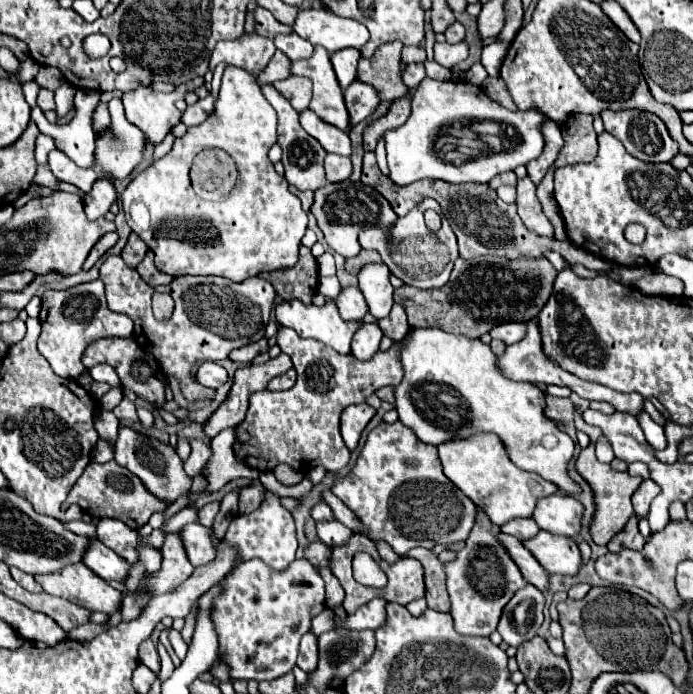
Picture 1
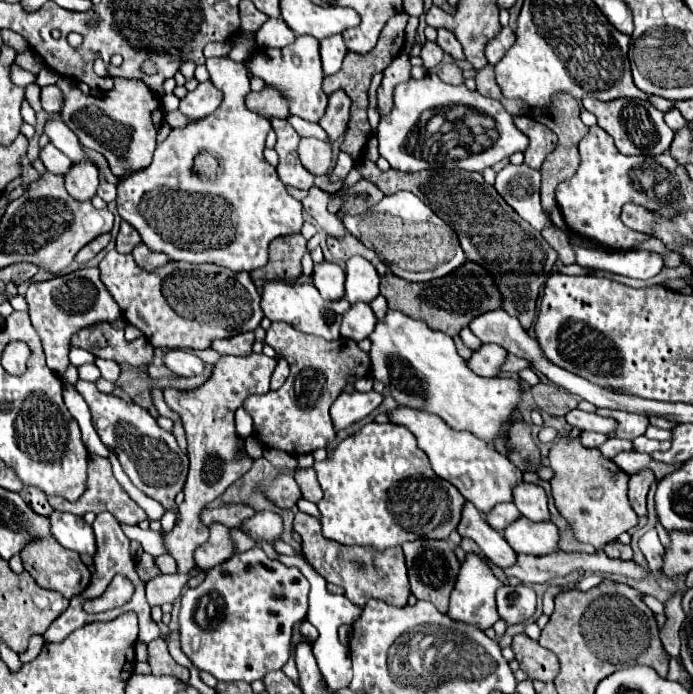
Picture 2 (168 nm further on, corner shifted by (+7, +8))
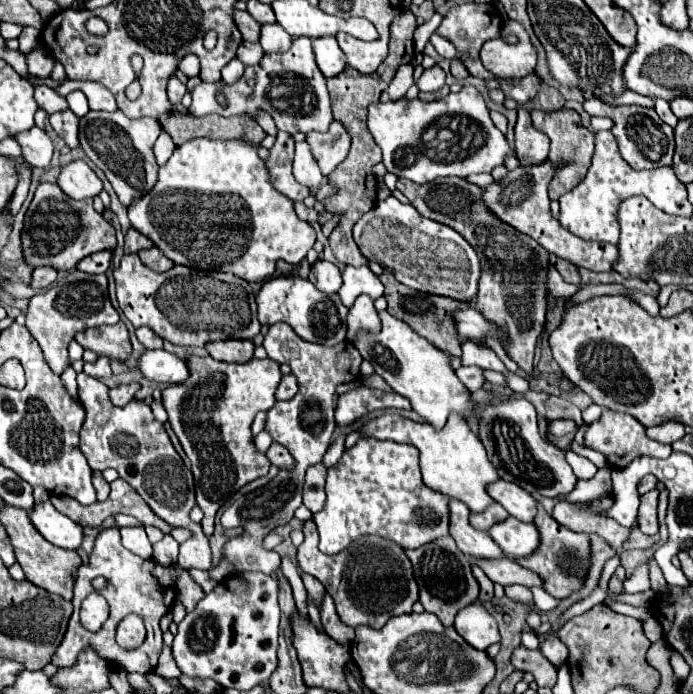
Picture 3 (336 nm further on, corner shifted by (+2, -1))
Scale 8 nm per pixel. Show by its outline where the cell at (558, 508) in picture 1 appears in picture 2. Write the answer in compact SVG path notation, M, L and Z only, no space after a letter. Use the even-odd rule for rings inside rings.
M518 483L514 487L514 505L518 511L530 519L530 521L548 521L548 505L546 505L546 493L540 485L534 483Z

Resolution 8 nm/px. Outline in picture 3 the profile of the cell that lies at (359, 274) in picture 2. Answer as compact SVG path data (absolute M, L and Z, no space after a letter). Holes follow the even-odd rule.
M347 266L343 272L343 286L339 290L339 296L343 304L351 308L359 294L367 294L377 300L379 296L383 296L383 284L369 270L369 266Z

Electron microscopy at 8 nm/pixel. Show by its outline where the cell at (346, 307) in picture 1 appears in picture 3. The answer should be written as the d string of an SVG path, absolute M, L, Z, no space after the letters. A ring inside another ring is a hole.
M317 260L313 266L311 266L311 274L309 274L309 280L325 294L333 294L333 292L339 292L341 288L341 272L335 264L331 262L325 262L325 260Z

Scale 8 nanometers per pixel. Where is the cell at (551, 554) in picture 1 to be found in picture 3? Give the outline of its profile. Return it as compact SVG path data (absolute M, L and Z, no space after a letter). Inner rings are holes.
M509 516L503 524L495 524L491 528L491 538L499 544L499 548L515 558L531 556L539 548L539 530L535 524L523 524Z

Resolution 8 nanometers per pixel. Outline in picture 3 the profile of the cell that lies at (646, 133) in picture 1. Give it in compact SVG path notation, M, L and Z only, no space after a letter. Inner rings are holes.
M587 98L583 108L589 116L607 116L615 124L611 128L611 134L615 136L619 144L619 152L623 160L635 168L635 170L649 170L659 166L671 166L671 158L675 152L675 140L673 140L673 128L663 124L663 120L657 116L653 108L641 108L637 105L612 106L599 102L595 98Z

